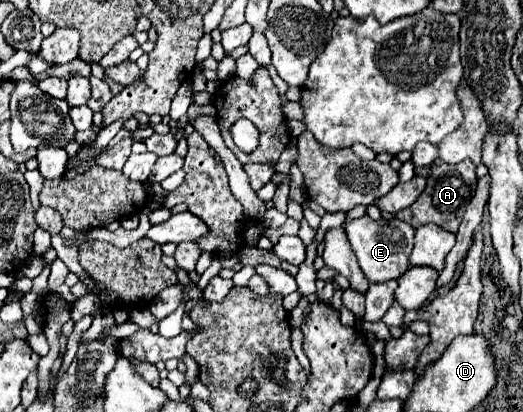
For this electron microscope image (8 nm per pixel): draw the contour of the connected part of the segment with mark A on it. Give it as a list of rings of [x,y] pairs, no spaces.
[[[436,159],[434,163],[430,163],[428,167],[428,177],[426,177],[426,189],[422,191],[420,199],[416,199],[414,205],[394,213],[394,217],[406,221],[408,225],[412,225],[414,229],[426,225],[426,223],[436,223],[438,227],[456,233],[458,225],[462,221],[462,215],[470,203],[470,199],[474,197],[474,187],[476,187],[476,165],[466,159],[458,165],[448,165],[442,163],[440,159]]]

